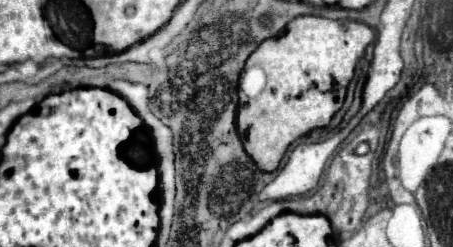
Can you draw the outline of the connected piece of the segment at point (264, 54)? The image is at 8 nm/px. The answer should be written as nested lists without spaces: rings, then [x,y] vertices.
[[[297,16],[297,18],[293,18],[293,20],[285,26],[285,30],[283,30],[279,36],[263,40],[263,42],[257,46],[257,50],[247,58],[245,68],[243,68],[243,74],[241,74],[241,80],[239,80],[237,130],[239,130],[239,136],[241,136],[241,140],[243,140],[245,152],[253,158],[253,162],[255,162],[263,172],[273,172],[273,170],[277,170],[277,166],[279,166],[283,154],[287,152],[287,148],[289,148],[299,136],[303,136],[303,134],[307,134],[307,132],[311,132],[311,130],[315,130],[315,128],[325,128],[325,126],[329,126],[329,122],[331,122],[331,118],[335,116],[335,112],[343,106],[345,92],[347,92],[347,86],[349,86],[349,82],[351,82],[351,78],[353,78],[353,70],[355,70],[357,60],[363,56],[365,48],[367,48],[373,40],[375,40],[373,28],[367,26],[367,24],[363,24],[363,22],[357,22],[357,20],[331,20],[331,18],[321,18],[321,16]]]

